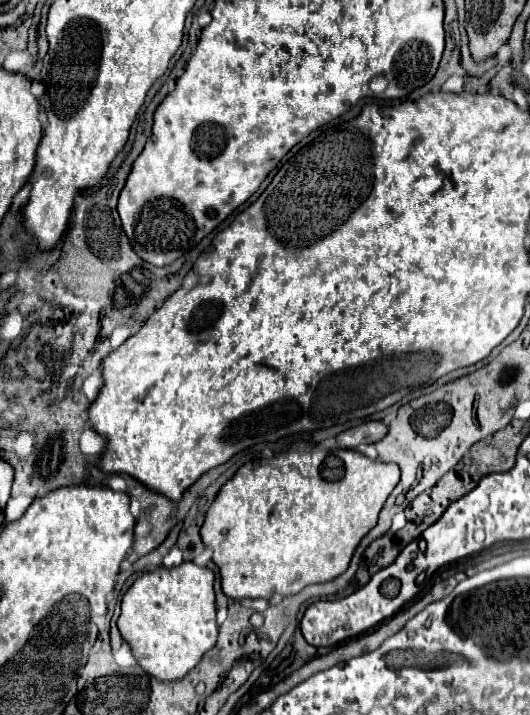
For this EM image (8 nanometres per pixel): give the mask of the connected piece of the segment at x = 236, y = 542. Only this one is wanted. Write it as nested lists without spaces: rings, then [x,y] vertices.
[[[295,444],[291,450],[287,450],[283,454],[277,454],[273,458],[269,458],[269,460],[261,458],[261,460],[253,460],[253,462],[247,462],[245,466],[241,466],[237,470],[237,474],[219,490],[215,502],[207,510],[203,526],[201,526],[201,540],[203,540],[203,544],[207,548],[213,550],[213,562],[219,568],[223,594],[227,598],[231,598],[231,600],[243,600],[243,598],[251,598],[251,600],[263,598],[263,600],[269,600],[275,592],[279,596],[291,596],[291,594],[297,594],[299,590],[303,590],[307,584],[329,582],[329,580],[341,576],[349,568],[351,556],[353,556],[357,544],[361,542],[361,538],[377,524],[377,516],[379,516],[387,496],[391,494],[391,490],[397,486],[399,476],[401,476],[401,472],[399,472],[399,468],[395,464],[369,460],[367,456],[363,456],[363,454],[355,452],[355,450],[335,448],[335,452],[333,452],[333,450],[319,450],[317,446],[311,446],[311,444]]]

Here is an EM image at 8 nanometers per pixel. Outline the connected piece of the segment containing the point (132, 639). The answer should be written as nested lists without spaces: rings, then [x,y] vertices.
[[[183,562],[175,568],[157,568],[139,576],[133,586],[125,592],[121,600],[121,616],[117,620],[119,634],[123,642],[129,644],[139,666],[153,678],[163,682],[173,682],[183,678],[193,670],[205,652],[209,652],[217,642],[217,624],[215,624],[215,592],[213,592],[215,574],[209,568],[201,568],[193,562]]]

